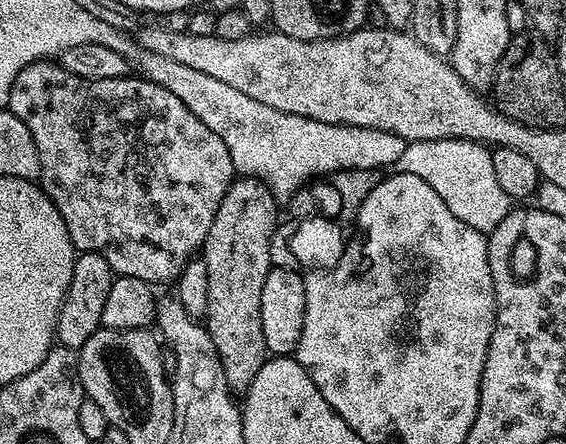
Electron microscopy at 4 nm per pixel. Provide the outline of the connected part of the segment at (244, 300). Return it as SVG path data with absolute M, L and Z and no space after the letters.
M250 177L236 178L232 182L231 188L225 193L225 197L217 209L217 217L213 217L213 225L209 225L209 233L205 237L201 248L201 258L208 269L208 309L205 316L205 326L209 335L213 337L213 345L217 345L217 353L221 357L221 365L225 369L225 381L231 386L232 392L235 393L246 392L247 387L253 385L253 377L257 377L257 372L261 370L261 365L265 365L269 358L269 352L265 345L265 333L261 329L261 289L265 289L265 277L273 266L270 257L270 243L277 226L275 206L277 206L277 200L266 183Z

